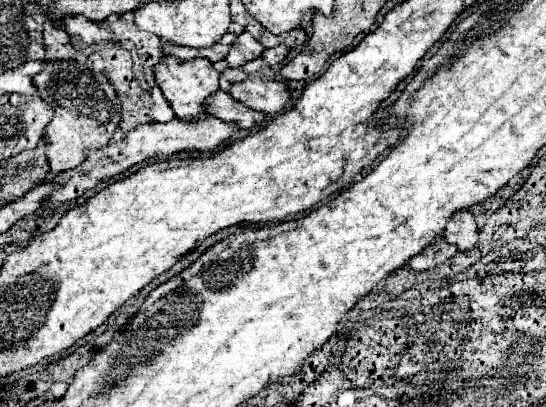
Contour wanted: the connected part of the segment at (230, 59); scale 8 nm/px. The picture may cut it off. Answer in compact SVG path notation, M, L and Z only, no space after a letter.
M242 33L242 35L238 35L238 39L232 45L224 63L226 63L226 67L242 67L246 61L256 59L262 51L264 51L264 47L250 33Z

